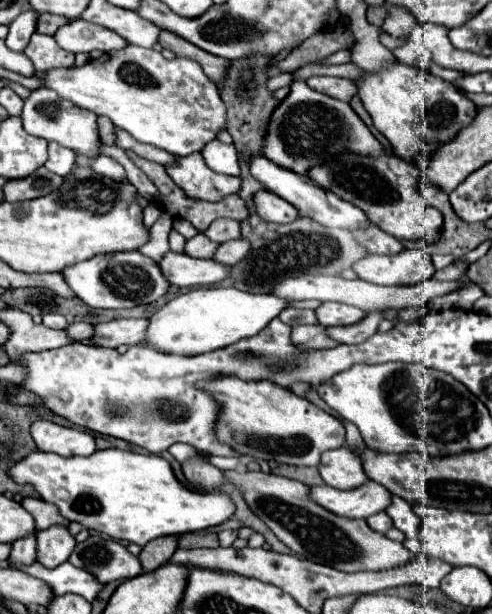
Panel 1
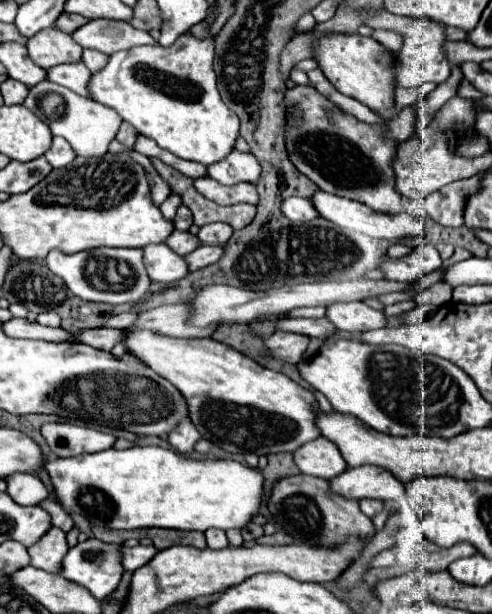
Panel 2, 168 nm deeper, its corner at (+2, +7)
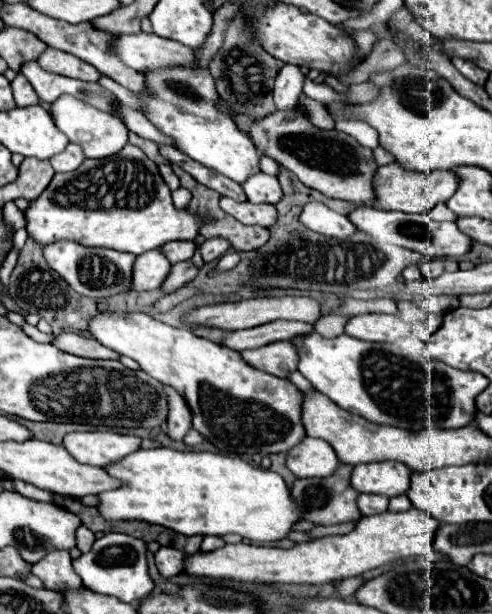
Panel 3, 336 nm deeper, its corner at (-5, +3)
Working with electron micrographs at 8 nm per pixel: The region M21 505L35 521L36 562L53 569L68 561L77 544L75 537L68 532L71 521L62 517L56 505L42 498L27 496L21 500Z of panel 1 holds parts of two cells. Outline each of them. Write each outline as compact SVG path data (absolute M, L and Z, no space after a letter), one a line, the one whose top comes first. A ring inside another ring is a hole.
M27 496L21 500L21 505L34 518L37 530L44 530L47 527L53 527L53 525L67 527L71 523L70 520L62 517L56 505L43 501L42 498L35 499L35 497Z
M62 525L37 530L35 536L36 562L41 563L47 569L53 569L68 561L77 544L75 537L68 532L68 528Z

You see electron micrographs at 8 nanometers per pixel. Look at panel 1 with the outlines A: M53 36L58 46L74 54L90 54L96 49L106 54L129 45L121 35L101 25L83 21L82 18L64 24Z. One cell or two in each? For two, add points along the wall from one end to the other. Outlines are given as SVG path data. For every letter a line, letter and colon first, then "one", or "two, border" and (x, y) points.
A: one

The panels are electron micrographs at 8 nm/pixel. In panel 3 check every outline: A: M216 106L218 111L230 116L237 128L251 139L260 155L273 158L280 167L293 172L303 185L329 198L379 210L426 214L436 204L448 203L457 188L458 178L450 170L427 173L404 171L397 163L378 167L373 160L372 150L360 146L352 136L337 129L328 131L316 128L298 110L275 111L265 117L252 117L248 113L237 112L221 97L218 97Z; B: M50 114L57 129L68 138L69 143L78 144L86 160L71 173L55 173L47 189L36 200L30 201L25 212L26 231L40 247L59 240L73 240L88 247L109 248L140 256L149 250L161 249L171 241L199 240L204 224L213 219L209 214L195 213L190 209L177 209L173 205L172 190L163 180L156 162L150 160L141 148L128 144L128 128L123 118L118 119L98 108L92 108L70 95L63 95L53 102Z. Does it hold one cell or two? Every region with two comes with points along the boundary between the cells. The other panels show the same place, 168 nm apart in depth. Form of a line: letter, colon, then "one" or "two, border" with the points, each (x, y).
A: two, border (377, 166), (371, 179), (373, 197), (369, 204)
B: two, border (127, 142), (118, 152), (109, 157), (86, 159)

